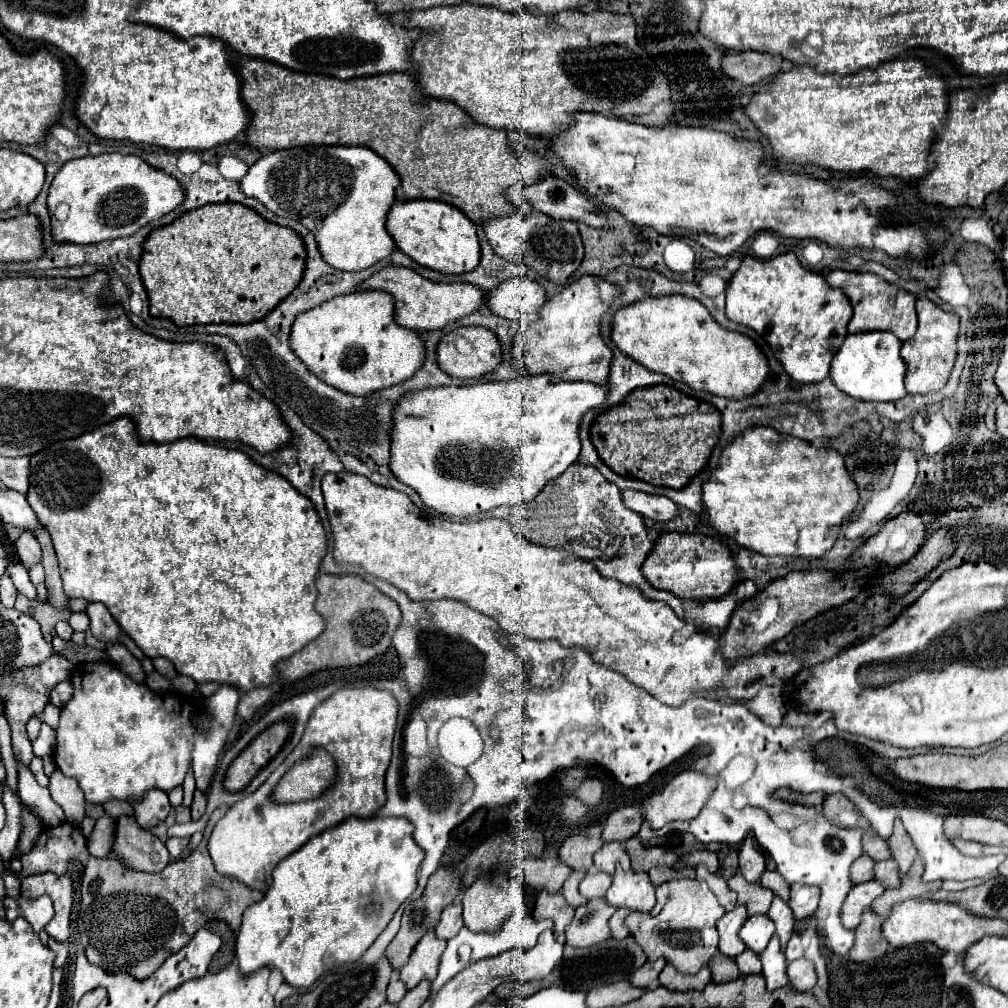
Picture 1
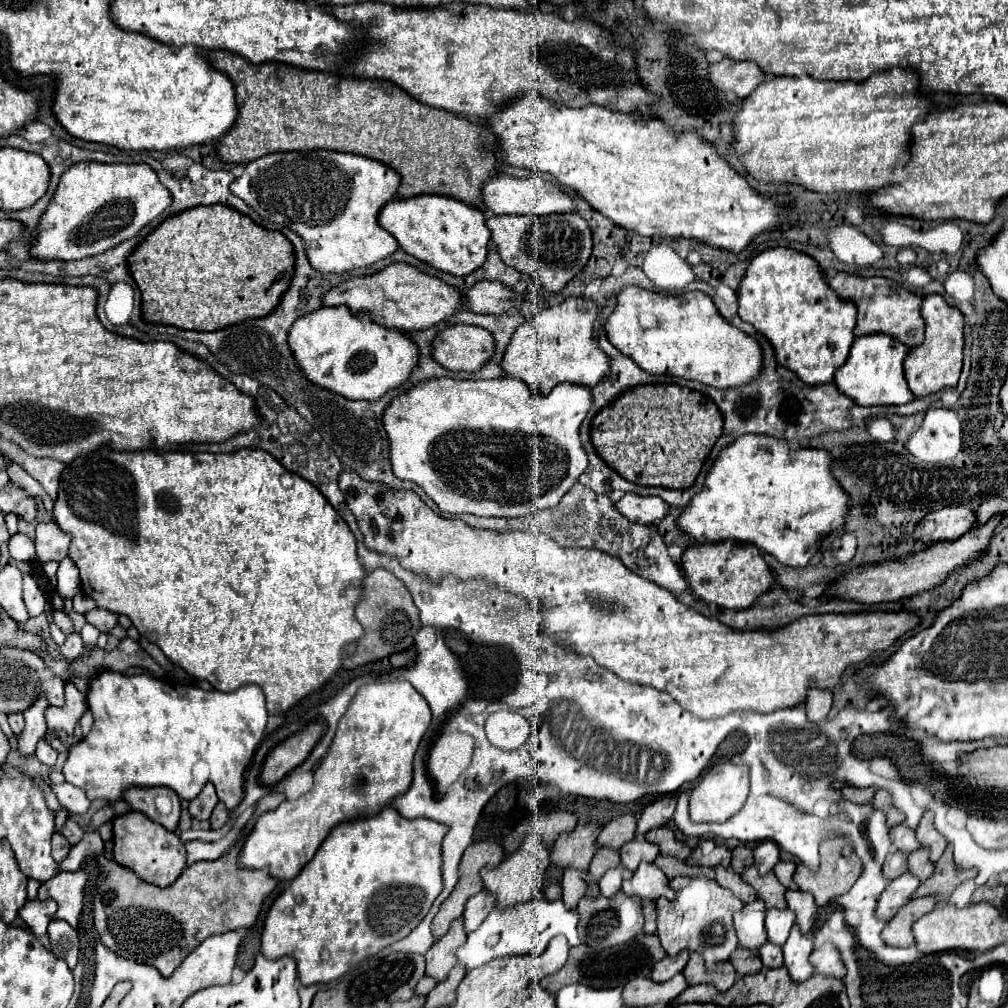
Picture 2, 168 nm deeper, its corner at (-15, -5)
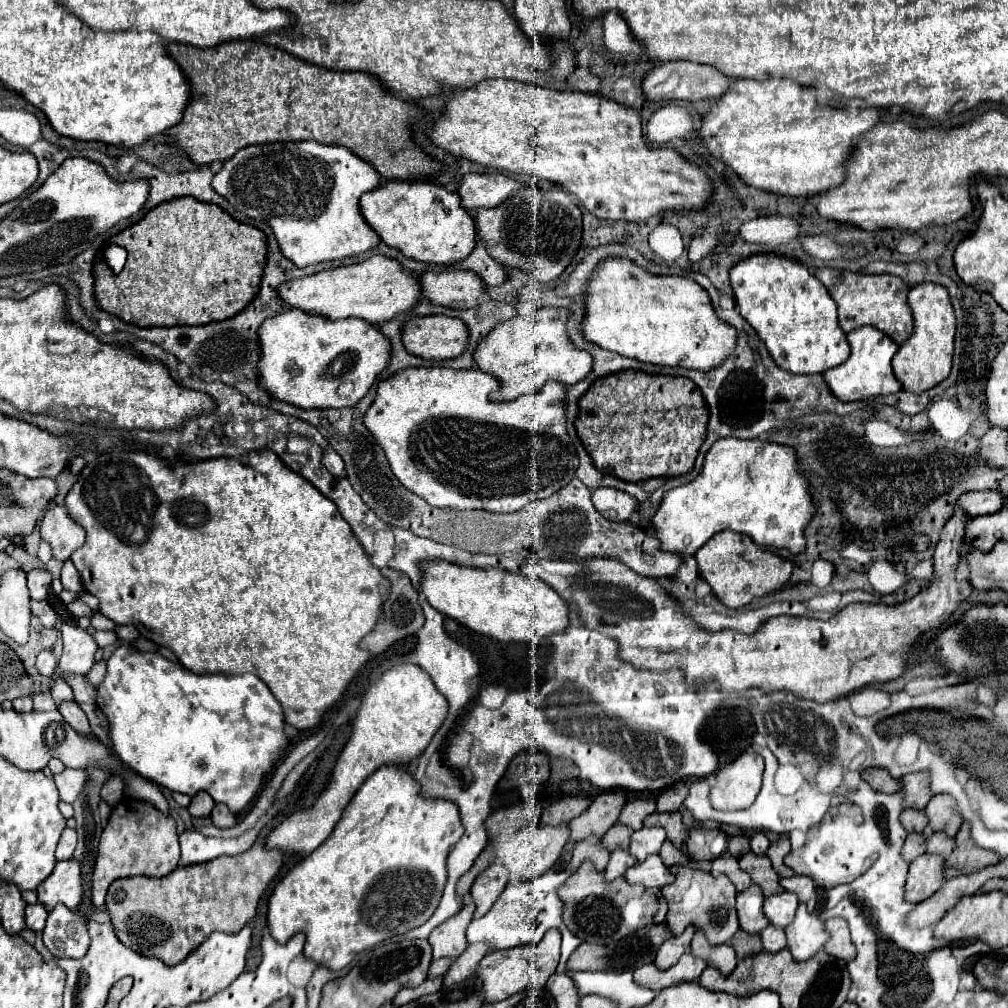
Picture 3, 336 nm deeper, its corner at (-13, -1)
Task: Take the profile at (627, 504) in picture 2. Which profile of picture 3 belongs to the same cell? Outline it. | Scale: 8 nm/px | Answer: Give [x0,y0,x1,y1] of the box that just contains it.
[593,488,639,522]

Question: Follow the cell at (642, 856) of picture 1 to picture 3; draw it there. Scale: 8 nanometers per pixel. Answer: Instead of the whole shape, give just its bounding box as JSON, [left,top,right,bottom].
[645,812,687,848]

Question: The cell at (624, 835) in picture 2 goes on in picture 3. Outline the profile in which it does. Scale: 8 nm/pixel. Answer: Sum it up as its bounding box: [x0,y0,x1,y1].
[617,800,655,830]

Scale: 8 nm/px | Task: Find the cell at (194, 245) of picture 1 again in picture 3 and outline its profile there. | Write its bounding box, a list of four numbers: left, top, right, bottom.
[95,198,267,326]

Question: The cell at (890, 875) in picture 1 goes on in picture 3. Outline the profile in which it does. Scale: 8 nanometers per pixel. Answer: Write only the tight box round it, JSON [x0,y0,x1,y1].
[925,834,953,858]

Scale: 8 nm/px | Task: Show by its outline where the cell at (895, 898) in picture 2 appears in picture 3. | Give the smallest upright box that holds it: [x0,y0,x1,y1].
[905,856,945,904]

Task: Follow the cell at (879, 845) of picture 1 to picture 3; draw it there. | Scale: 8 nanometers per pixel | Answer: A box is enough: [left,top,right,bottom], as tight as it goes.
[901,810,927,832]

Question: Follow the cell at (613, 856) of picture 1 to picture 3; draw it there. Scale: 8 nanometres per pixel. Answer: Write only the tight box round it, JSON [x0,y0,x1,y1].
[629,828,665,862]

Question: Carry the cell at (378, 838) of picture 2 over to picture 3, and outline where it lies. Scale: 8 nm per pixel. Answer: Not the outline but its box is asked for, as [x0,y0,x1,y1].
[267,768,463,970]

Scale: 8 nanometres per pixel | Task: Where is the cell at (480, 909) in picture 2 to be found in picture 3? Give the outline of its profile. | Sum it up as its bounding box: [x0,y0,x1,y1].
[471,864,509,918]

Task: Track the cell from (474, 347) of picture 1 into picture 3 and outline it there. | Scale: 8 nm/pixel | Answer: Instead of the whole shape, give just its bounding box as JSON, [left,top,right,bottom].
[403,316,469,360]

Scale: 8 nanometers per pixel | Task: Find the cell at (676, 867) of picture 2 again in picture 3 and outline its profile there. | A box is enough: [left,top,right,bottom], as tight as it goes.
[659,840,711,870]

